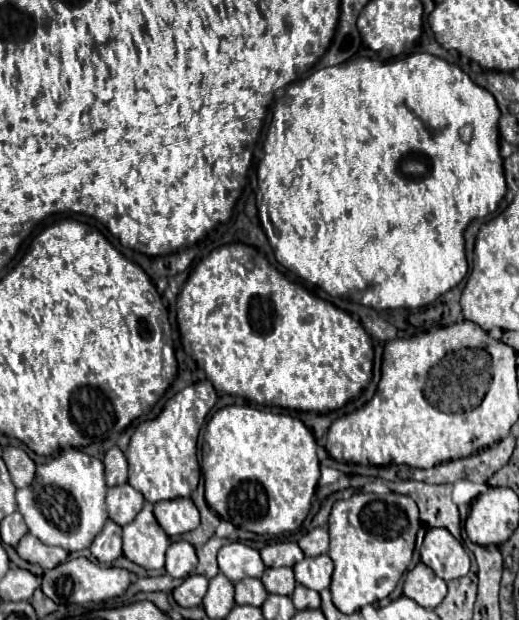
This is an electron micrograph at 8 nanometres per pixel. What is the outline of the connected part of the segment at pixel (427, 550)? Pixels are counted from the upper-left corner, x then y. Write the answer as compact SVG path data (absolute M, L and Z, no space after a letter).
M443 528L427 530L421 546L421 562L447 582L465 576L471 566L461 542L455 540L451 532Z

